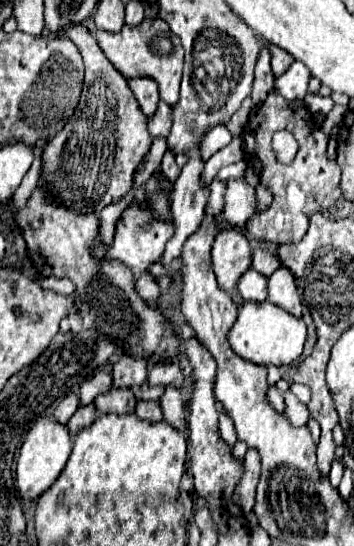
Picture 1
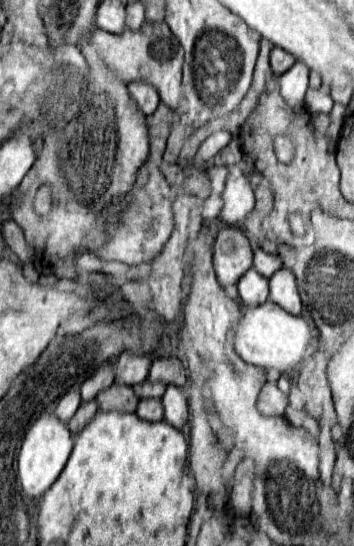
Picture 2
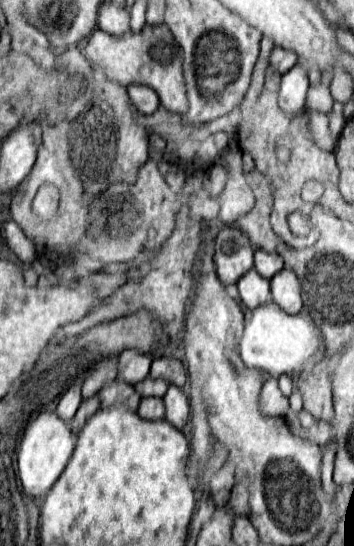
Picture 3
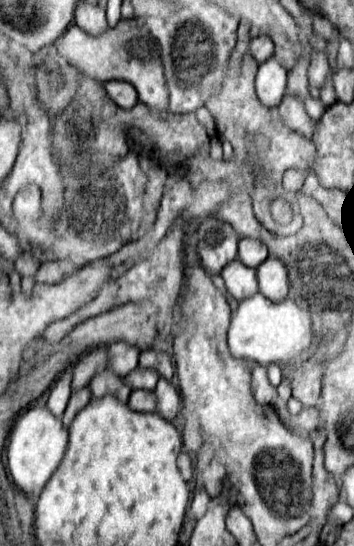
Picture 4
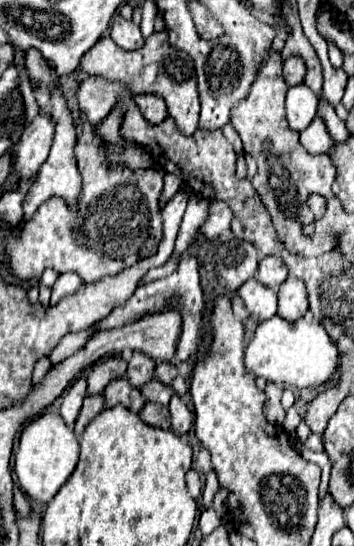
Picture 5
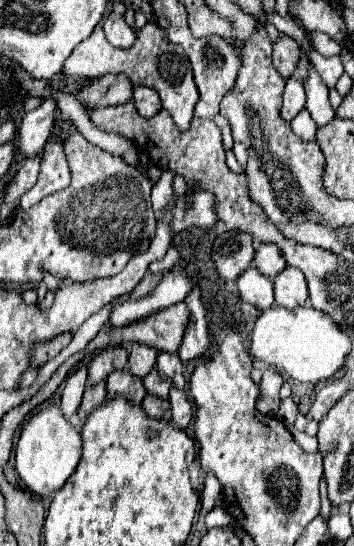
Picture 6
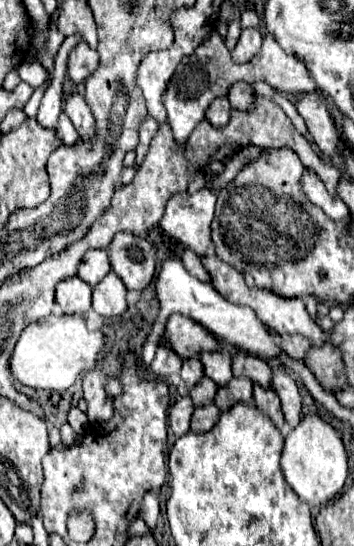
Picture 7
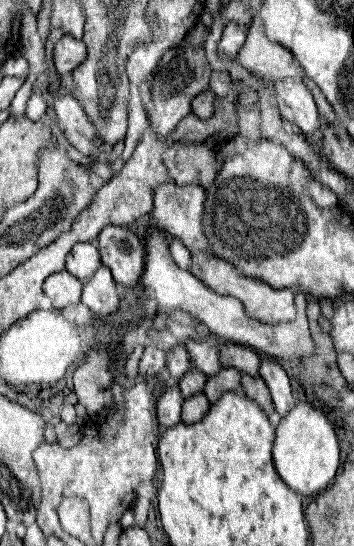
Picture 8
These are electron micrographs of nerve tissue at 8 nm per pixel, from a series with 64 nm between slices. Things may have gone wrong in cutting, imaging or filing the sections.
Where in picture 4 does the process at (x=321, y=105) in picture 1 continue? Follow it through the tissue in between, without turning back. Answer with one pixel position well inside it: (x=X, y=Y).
(x=298, y=82)

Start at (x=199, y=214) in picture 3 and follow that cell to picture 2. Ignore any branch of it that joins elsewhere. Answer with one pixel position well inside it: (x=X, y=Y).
(x=210, y=211)

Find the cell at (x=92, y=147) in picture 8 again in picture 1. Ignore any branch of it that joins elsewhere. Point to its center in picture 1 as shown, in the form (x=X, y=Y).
(x=293, y=86)

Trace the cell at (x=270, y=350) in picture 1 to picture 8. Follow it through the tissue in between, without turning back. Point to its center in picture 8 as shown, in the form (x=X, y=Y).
(x=38, y=349)

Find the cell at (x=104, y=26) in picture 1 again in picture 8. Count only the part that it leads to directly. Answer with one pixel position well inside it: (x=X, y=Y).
(x=233, y=37)

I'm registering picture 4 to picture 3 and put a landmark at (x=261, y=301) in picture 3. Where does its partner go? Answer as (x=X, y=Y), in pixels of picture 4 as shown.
(x=246, y=290)

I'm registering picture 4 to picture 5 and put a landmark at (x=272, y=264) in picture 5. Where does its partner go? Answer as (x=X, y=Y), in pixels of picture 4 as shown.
(x=252, y=243)

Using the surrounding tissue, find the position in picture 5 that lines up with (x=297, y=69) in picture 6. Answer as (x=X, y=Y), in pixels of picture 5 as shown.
(x=305, y=80)

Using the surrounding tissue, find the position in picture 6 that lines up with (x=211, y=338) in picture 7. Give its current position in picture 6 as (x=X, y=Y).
(x=152, y=330)

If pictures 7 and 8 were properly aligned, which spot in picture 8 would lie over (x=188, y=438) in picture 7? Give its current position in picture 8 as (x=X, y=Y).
(x=179, y=430)

